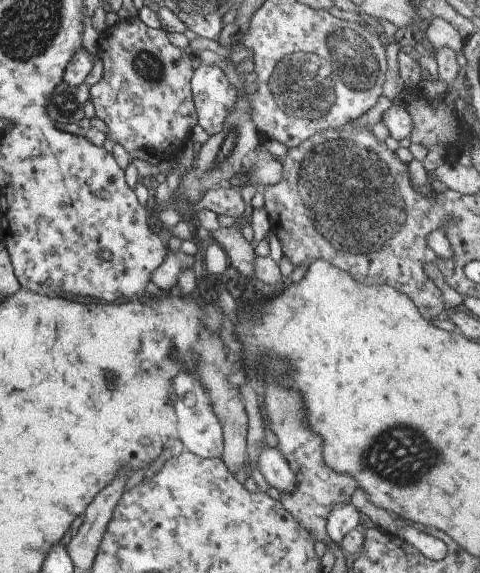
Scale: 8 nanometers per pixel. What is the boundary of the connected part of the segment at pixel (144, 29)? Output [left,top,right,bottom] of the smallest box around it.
[89,17,199,160]

